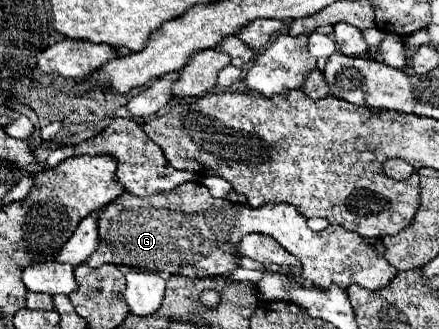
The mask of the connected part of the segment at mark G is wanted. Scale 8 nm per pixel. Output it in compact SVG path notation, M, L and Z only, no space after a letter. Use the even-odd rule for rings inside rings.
M185 182L149 198L123 192L99 210L97 228L99 248L87 260L91 268L101 264L125 264L189 278L219 276L219 272L227 276L239 268L239 240L249 232L261 232L291 252L301 262L301 276L311 280L317 288L337 284L347 290L351 284L359 284L367 290L379 290L397 274L397 268L385 260L385 246L379 238L363 238L331 224L323 232L313 232L305 216L291 204L267 202L259 208L251 208L249 204L239 206L223 198L213 198L201 182ZM219 248L221 260L217 258ZM219 264L221 270L211 268Z

